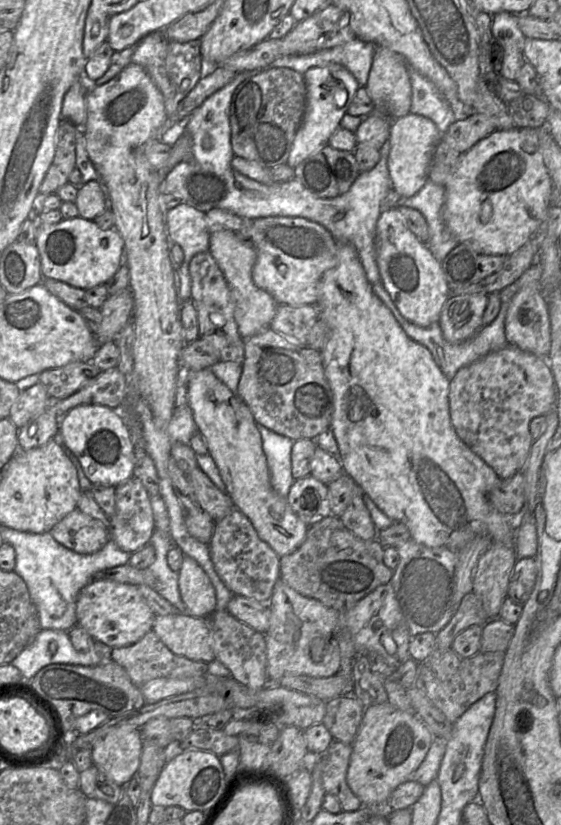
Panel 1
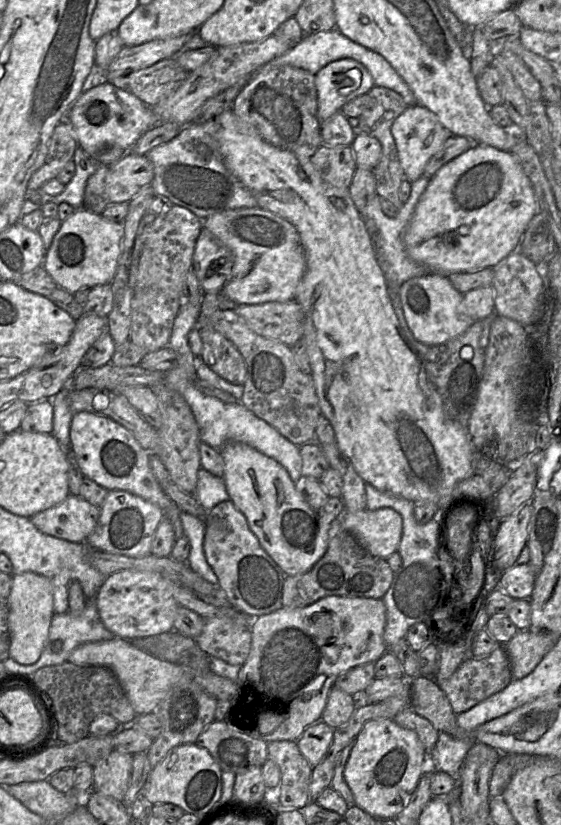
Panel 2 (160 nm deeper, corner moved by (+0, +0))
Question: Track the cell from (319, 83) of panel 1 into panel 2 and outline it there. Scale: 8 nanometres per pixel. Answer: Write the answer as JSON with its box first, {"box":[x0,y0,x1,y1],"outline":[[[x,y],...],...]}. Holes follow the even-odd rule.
{"box":[314,58,374,122],"outline":[[[350,58],[335,60],[314,75],[317,90],[317,117],[321,122],[350,100],[367,94],[374,86],[369,71]]]}

